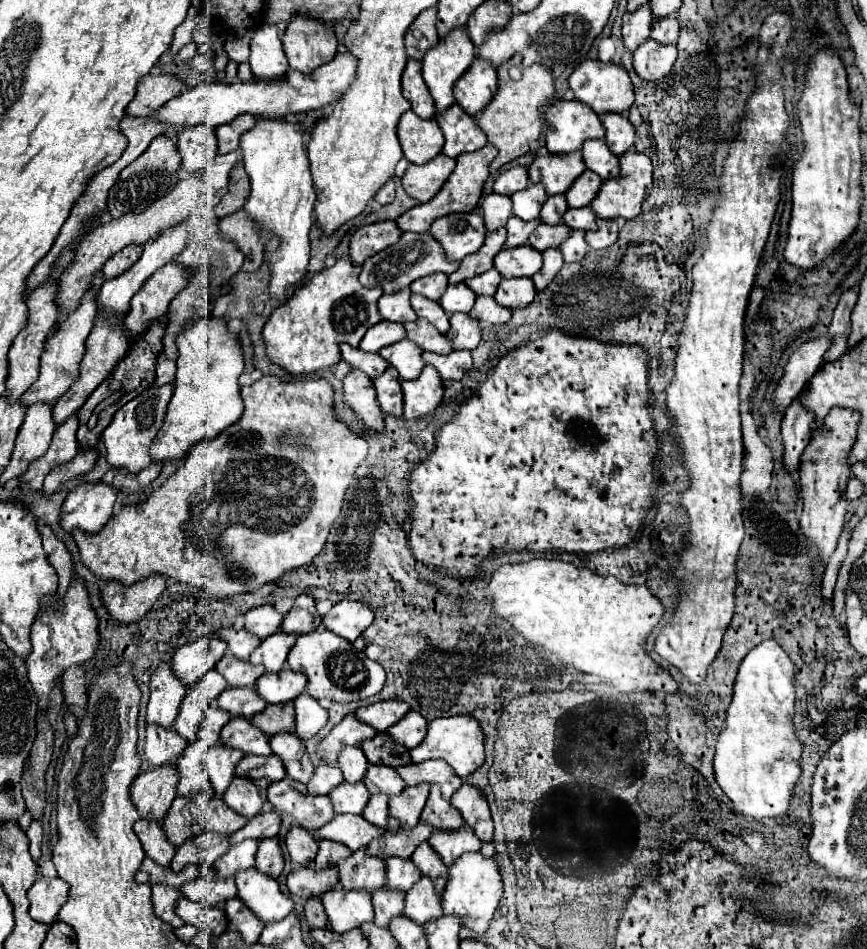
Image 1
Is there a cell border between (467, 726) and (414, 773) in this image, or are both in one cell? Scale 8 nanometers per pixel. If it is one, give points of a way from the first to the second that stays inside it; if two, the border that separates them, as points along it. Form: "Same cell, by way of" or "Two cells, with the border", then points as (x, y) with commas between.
Two cells, with the border (412, 763), (421, 763), (429, 760), (442, 760), (449, 764), (450, 769), (452, 769), (452, 771), (458, 777), (461, 777), (465, 780)

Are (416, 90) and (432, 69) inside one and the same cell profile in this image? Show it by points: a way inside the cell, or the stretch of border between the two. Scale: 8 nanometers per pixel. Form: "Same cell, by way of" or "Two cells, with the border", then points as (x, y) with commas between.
Two cells, with the border (422, 61), (423, 80), (433, 97), (436, 108), (434, 119)

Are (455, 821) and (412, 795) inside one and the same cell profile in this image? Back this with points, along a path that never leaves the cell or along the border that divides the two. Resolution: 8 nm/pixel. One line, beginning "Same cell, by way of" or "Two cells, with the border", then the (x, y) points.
Two cells, with the border (420, 823), (420, 817), (423, 813), (423, 808), (425, 807), (425, 804), (427, 803), (427, 798), (429, 797), (430, 785)

